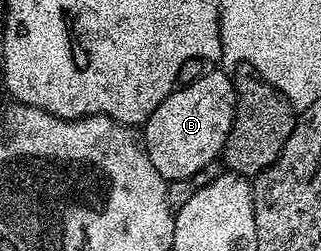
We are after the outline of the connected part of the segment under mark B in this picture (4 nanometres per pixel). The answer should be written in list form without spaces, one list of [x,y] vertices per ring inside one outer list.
[[[228,71],[205,72],[194,78],[190,84],[182,83],[172,94],[163,98],[159,106],[145,119],[143,143],[151,166],[159,170],[166,182],[189,180],[199,170],[210,167],[213,159],[220,157],[225,150],[227,134],[235,118],[235,90],[233,77]]]

